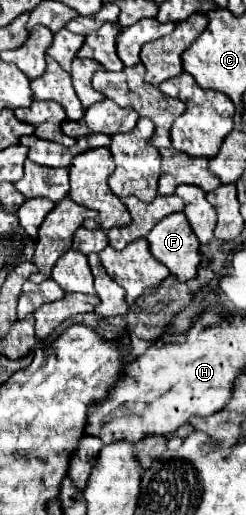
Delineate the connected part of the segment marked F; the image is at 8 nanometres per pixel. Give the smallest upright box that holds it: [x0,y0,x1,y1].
[148,213,202,281]

